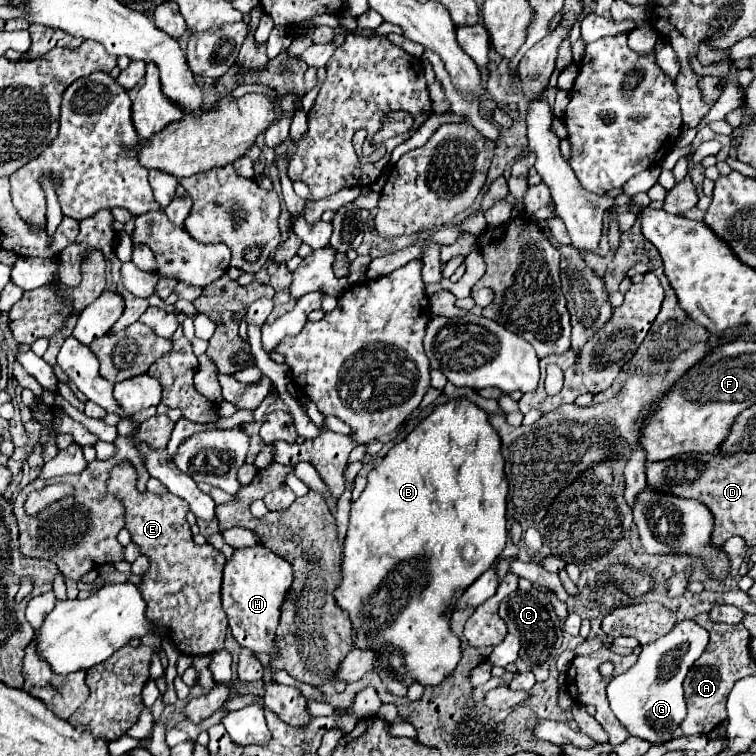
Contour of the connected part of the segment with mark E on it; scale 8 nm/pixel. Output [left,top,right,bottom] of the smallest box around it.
[123,492,227,656]

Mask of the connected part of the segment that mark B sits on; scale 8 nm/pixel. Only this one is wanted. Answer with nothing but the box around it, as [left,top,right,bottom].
[333,398,507,686]

